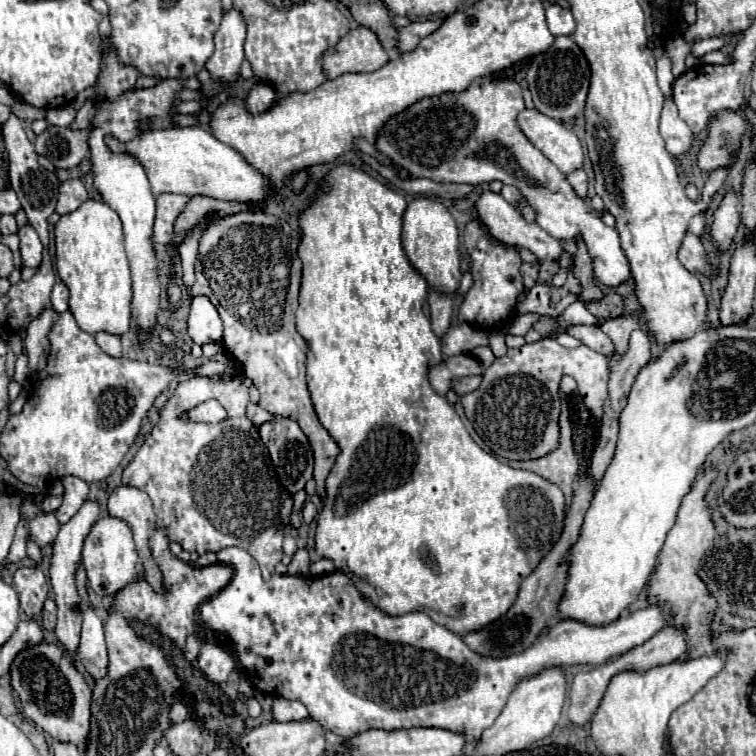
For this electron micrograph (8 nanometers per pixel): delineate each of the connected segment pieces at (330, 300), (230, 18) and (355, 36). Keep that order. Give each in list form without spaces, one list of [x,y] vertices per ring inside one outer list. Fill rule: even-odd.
[[[352,166],[334,168],[322,186],[316,202],[300,214],[302,242],[298,248],[298,256],[302,260],[302,288],[300,288],[300,308],[296,310],[296,328],[302,338],[308,342],[308,360],[306,360],[306,378],[308,390],[312,396],[312,404],[320,424],[328,430],[328,434],[340,446],[340,454],[336,464],[326,478],[326,500],[322,510],[318,512],[318,528],[316,528],[316,554],[320,558],[330,558],[338,572],[344,572],[344,564],[348,574],[358,580],[368,582],[374,588],[374,606],[380,608],[388,616],[404,616],[408,612],[426,612],[430,618],[436,618],[448,630],[458,630],[460,636],[478,632],[486,628],[486,624],[504,616],[516,600],[520,582],[534,572],[540,560],[550,552],[550,548],[558,542],[562,524],[564,524],[564,496],[560,488],[542,476],[528,470],[514,470],[494,456],[486,454],[462,426],[460,416],[454,412],[452,404],[446,396],[434,392],[428,380],[428,372],[434,364],[444,360],[440,342],[430,330],[430,320],[422,314],[422,302],[428,296],[426,280],[416,274],[410,266],[404,248],[402,248],[402,218],[406,212],[406,198],[382,182],[374,180],[362,170]]]
[[[228,10],[222,18],[220,28],[214,34],[216,50],[206,62],[206,70],[214,80],[232,84],[240,78],[240,66],[244,60],[244,38],[246,26],[238,10]]]
[[[366,26],[348,32],[322,58],[328,78],[338,78],[346,72],[374,72],[388,62],[388,52],[378,44],[378,36]]]

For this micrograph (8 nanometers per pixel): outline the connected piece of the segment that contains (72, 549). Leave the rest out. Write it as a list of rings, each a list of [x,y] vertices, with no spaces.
[[[84,502],[84,506],[78,510],[78,514],[60,528],[56,540],[54,540],[54,556],[52,556],[52,568],[50,568],[50,580],[52,580],[52,588],[56,594],[56,604],[58,604],[58,624],[56,624],[56,638],[60,642],[60,646],[74,654],[78,650],[80,644],[80,626],[82,626],[82,608],[80,608],[80,596],[76,592],[76,584],[74,584],[74,572],[76,566],[80,564],[80,552],[82,552],[82,542],[88,536],[92,524],[96,522],[100,514],[100,506],[98,502]]]

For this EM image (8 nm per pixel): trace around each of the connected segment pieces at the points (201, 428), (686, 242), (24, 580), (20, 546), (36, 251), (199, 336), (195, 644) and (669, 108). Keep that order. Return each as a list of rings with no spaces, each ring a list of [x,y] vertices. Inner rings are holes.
[[[190,378],[182,380],[174,394],[168,398],[164,410],[160,412],[160,420],[154,426],[152,434],[140,446],[132,462],[124,468],[122,482],[126,486],[134,486],[146,492],[154,504],[158,516],[158,528],[166,530],[166,538],[170,542],[178,542],[186,552],[206,554],[220,552],[228,546],[238,546],[258,562],[262,576],[270,578],[274,566],[282,558],[282,530],[290,522],[292,514],[292,496],[288,496],[276,480],[270,456],[266,446],[258,436],[258,428],[246,418],[248,388],[238,378],[222,378],[220,382],[212,382],[206,378]],[[216,398],[228,412],[228,418],[220,424],[204,424],[186,420],[184,414],[202,402]]]
[[[694,234],[684,236],[682,248],[678,250],[678,260],[690,272],[694,272],[694,270],[700,272],[700,274],[710,274],[712,272],[712,266],[704,258],[704,248],[702,248],[698,236],[694,236]]]
[[[38,566],[18,568],[14,572],[14,588],[20,596],[20,608],[28,618],[38,618],[48,598],[48,582]]]
[[[21,517],[15,532],[14,544],[10,548],[10,556],[8,556],[8,562],[18,562],[26,556],[26,537],[27,526],[24,518]]]
[[[24,226],[18,230],[20,236],[20,252],[22,252],[22,264],[28,268],[36,268],[42,262],[42,242],[32,226]]]
[[[206,296],[192,298],[188,334],[198,346],[204,346],[208,342],[220,342],[222,338],[222,320]]]
[[[190,634],[190,636],[188,636],[188,640],[186,640],[184,656],[186,656],[190,662],[194,662],[194,660],[198,658],[198,650],[200,650],[200,640],[198,640],[194,634]]]
[[[666,98],[662,118],[660,118],[660,134],[666,142],[666,150],[672,156],[682,156],[692,146],[692,132],[684,120],[678,118],[678,108],[672,98]]]

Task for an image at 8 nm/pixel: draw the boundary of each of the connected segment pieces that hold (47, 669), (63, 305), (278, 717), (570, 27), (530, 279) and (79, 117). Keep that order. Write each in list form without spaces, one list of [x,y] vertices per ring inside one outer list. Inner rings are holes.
[[[46,642],[30,646],[16,656],[10,668],[10,676],[12,688],[20,696],[24,714],[54,740],[74,744],[84,754],[86,740],[90,738],[92,690],[88,688],[84,676],[64,658],[62,650]]]
[[[56,282],[54,288],[52,288],[52,308],[54,308],[54,312],[58,312],[58,314],[66,312],[68,310],[68,298],[70,298],[68,288],[62,282]]]
[[[274,698],[272,700],[272,714],[276,722],[292,722],[292,720],[310,720],[310,712],[298,700]]]
[[[552,4],[546,10],[546,18],[548,18],[548,28],[554,36],[570,36],[576,30],[576,20],[568,8]]]
[[[524,262],[524,264],[520,266],[520,272],[522,272],[522,278],[524,278],[524,286],[526,286],[526,288],[532,288],[532,286],[536,284],[536,278],[538,278],[540,268],[538,268],[538,264]]]
[[[88,100],[88,102],[78,110],[78,114],[76,114],[74,122],[70,124],[70,128],[86,128],[88,122],[90,122],[90,118],[92,118],[92,114],[94,114],[94,100]]]

